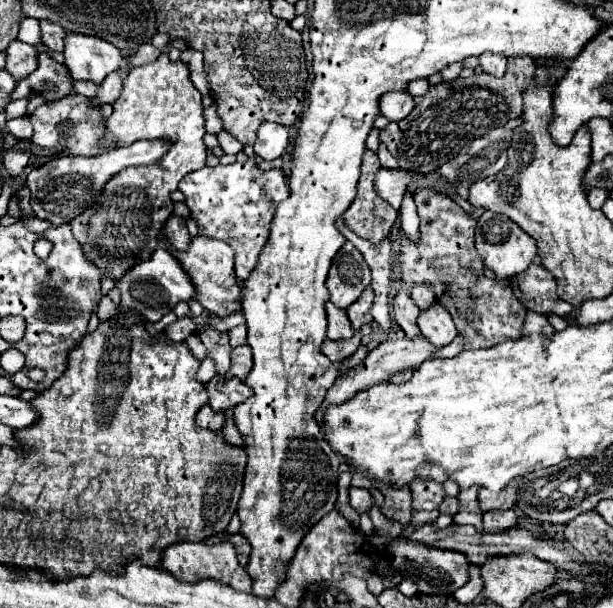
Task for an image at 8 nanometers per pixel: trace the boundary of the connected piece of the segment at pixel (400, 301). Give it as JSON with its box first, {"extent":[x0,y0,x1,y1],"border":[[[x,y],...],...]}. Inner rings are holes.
{"extent":[392,282,420,338],"border":[[[400,282],[400,290],[394,298],[392,308],[394,308],[394,318],[396,318],[398,326],[406,332],[406,336],[410,336],[410,338],[418,336],[420,330],[418,330],[416,318],[418,318],[420,310],[418,310],[418,306],[414,306],[414,300],[410,298],[410,292],[406,290],[406,286],[402,286],[402,282]]]}

